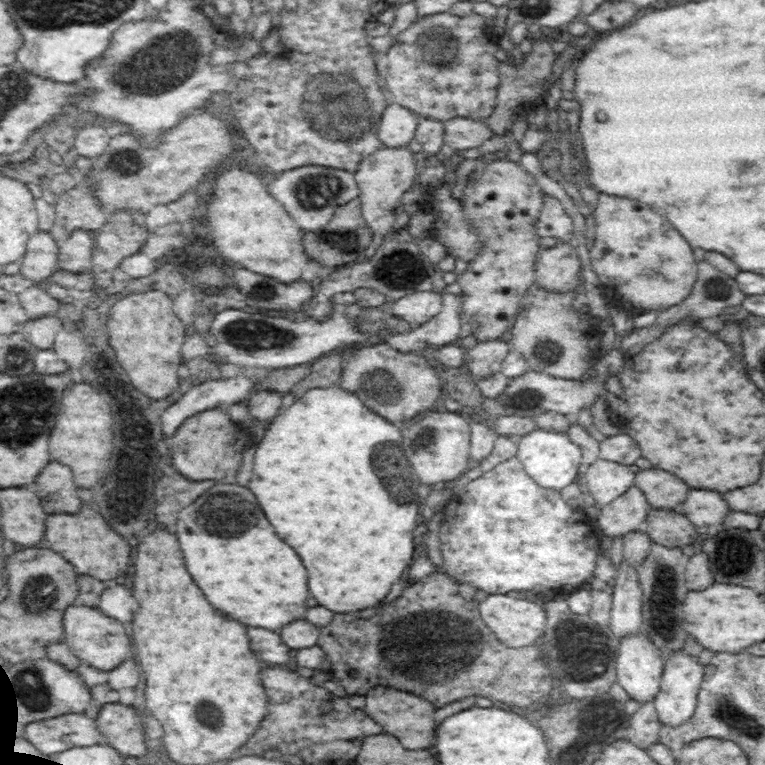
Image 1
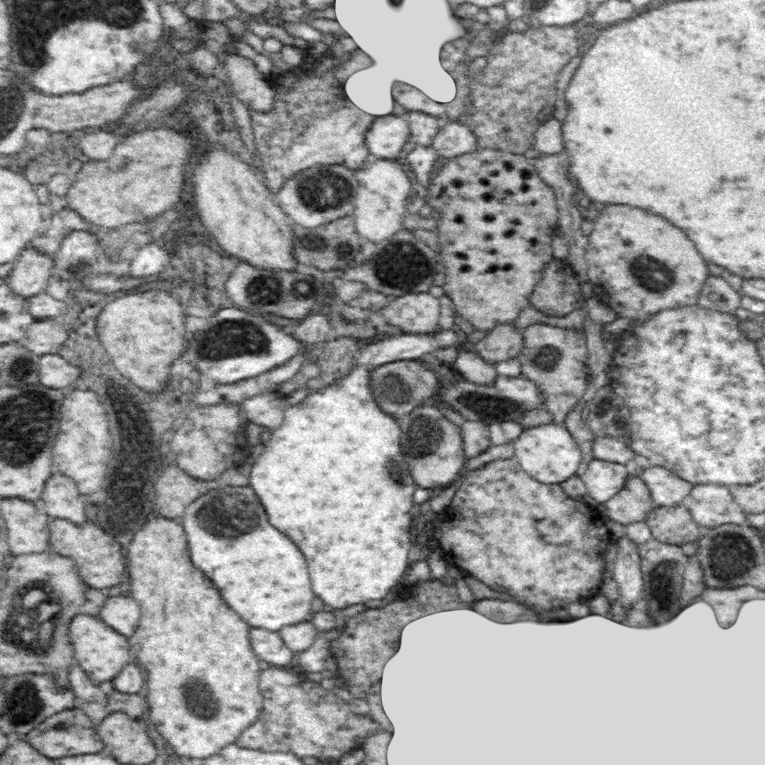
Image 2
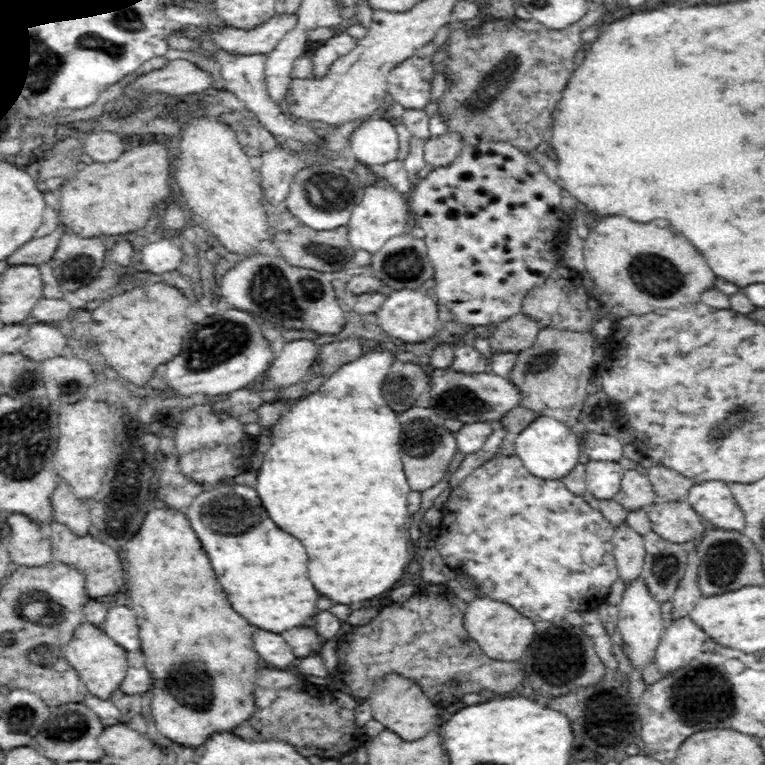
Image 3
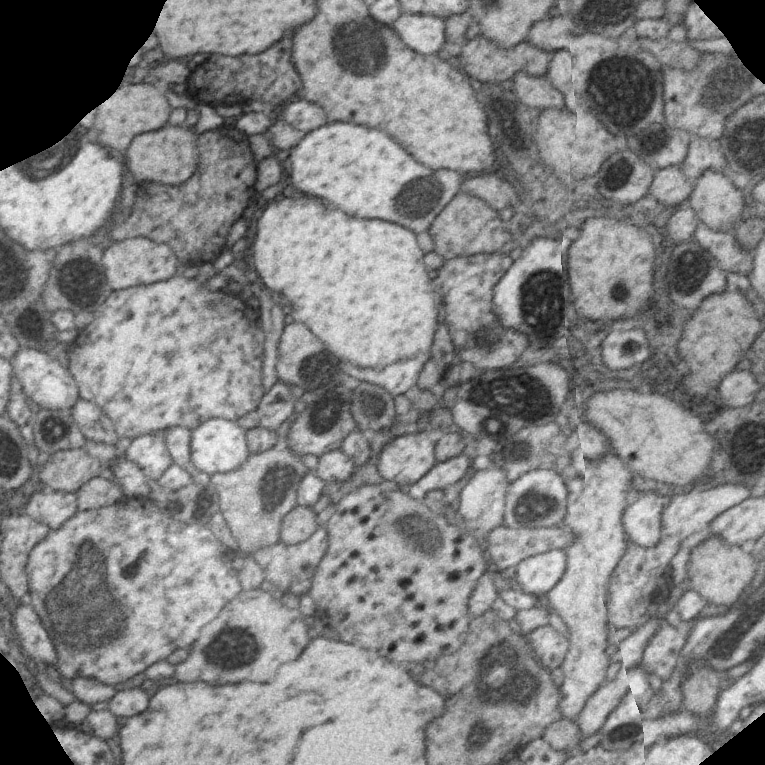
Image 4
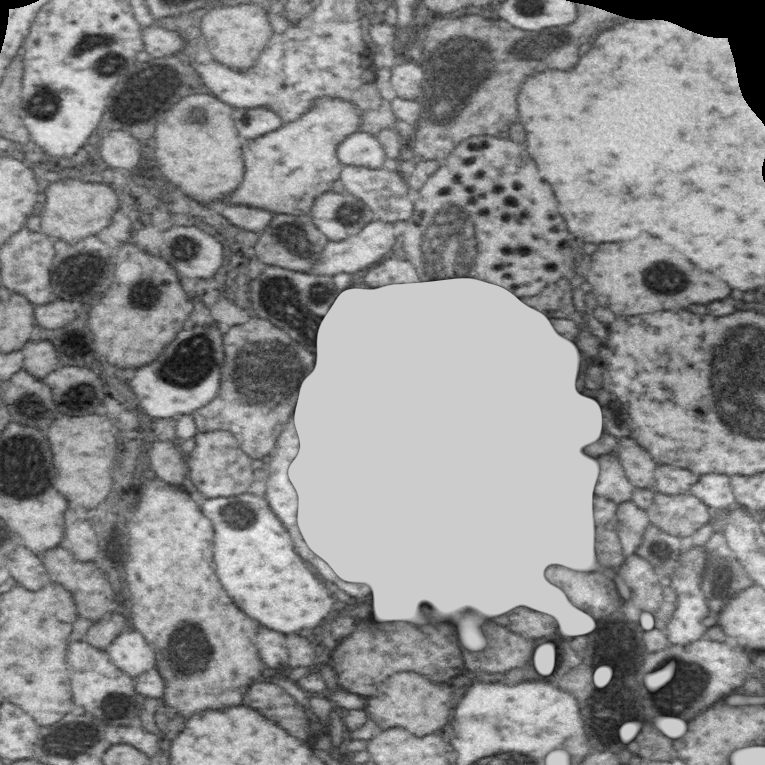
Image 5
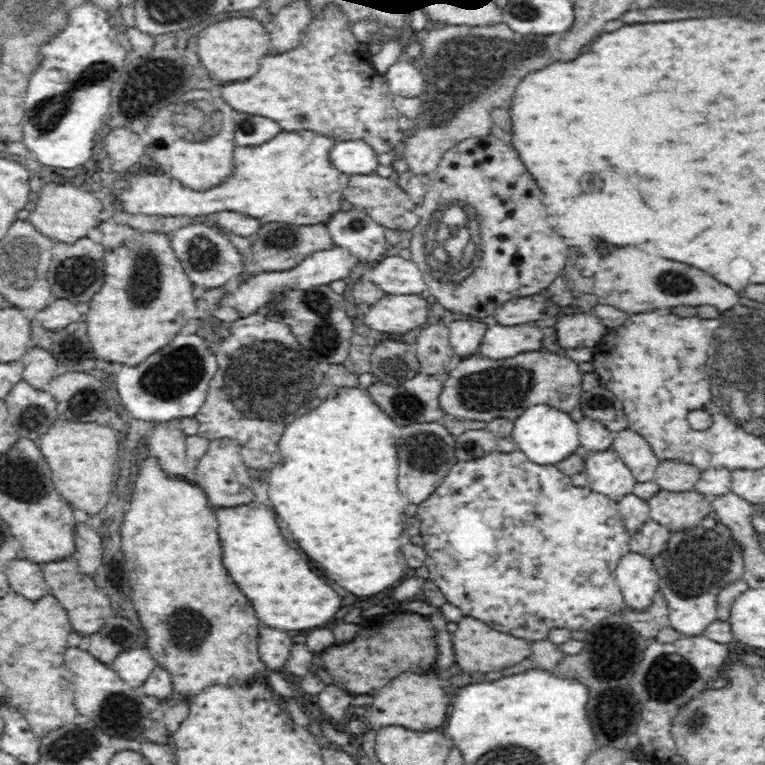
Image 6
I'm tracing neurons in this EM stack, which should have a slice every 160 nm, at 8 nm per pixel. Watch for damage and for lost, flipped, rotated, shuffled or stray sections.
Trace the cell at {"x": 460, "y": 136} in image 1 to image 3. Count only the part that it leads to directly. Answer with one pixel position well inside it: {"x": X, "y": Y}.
{"x": 440, "y": 152}

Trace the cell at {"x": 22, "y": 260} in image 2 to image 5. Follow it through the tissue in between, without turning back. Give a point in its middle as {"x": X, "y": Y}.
{"x": 8, "y": 324}

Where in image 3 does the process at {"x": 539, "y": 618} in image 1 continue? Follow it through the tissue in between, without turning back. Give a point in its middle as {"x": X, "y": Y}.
{"x": 504, "y": 636}

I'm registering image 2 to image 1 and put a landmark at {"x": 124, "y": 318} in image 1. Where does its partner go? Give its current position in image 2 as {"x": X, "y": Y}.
{"x": 124, "y": 318}

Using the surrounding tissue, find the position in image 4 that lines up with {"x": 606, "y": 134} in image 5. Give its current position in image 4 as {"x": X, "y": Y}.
{"x": 363, "y": 726}

